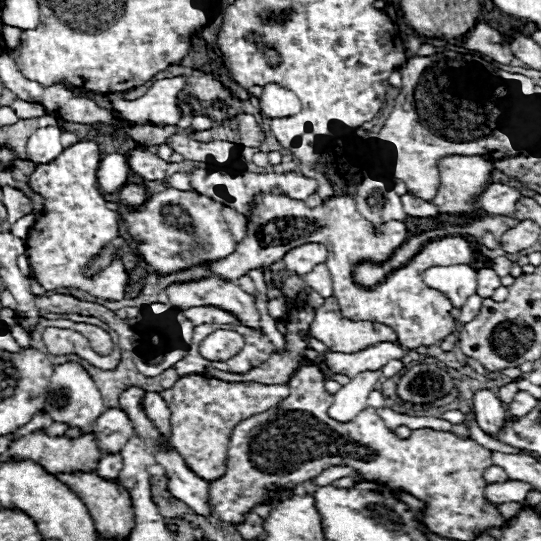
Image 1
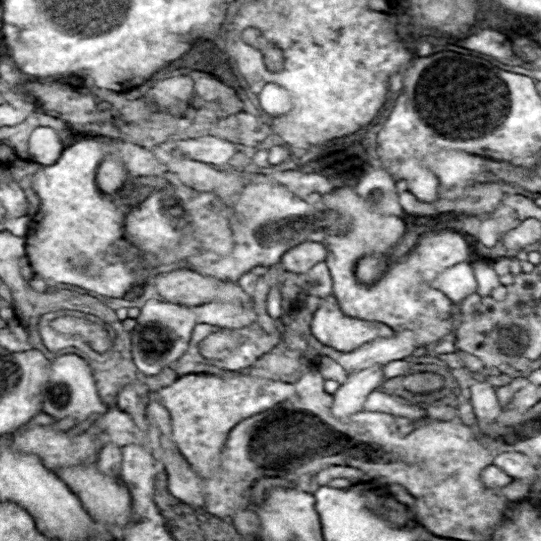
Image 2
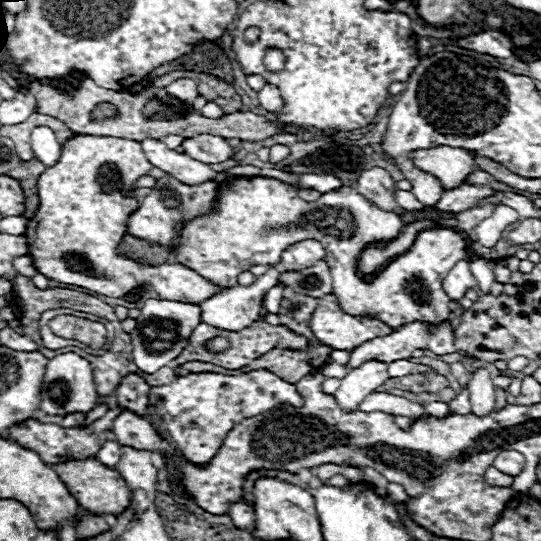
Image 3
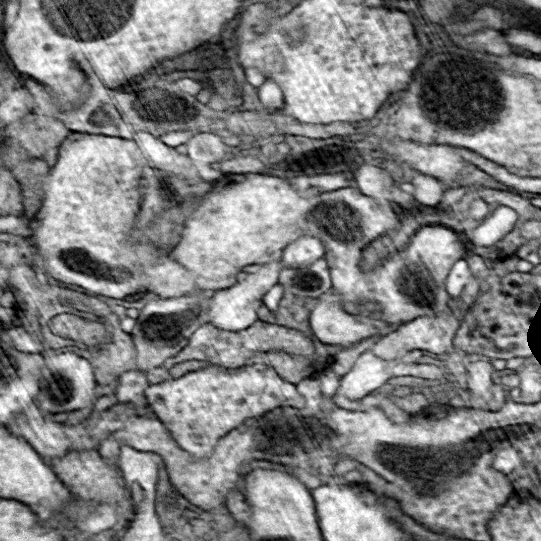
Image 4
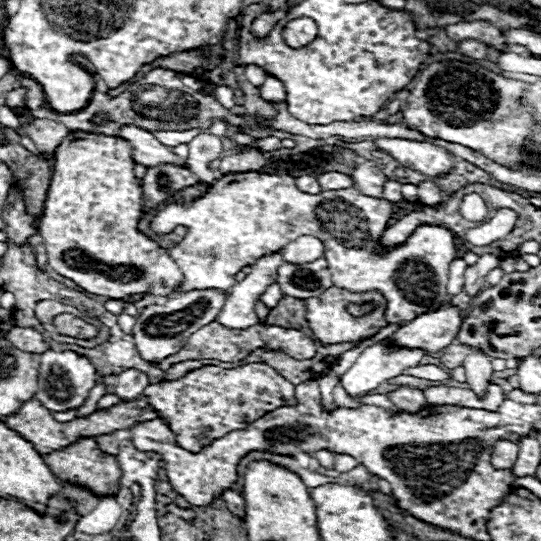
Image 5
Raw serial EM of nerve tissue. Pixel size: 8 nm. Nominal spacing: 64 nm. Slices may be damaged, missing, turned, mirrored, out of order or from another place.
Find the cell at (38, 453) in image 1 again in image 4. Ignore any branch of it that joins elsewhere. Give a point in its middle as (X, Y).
(52, 440)

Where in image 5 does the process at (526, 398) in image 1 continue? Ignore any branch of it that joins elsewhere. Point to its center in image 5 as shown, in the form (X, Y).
(532, 372)

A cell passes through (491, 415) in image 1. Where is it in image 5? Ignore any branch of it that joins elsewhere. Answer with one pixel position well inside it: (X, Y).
(479, 370)

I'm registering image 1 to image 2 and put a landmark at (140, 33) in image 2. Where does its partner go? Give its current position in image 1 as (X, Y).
(140, 33)

